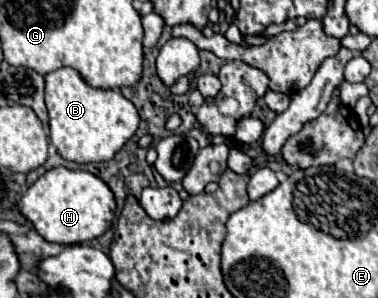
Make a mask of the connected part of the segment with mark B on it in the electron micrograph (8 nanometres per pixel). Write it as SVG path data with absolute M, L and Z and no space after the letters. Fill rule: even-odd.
M61 67L45 75L45 103L49 109L49 139L63 159L75 163L109 161L135 135L139 127L137 107L113 89L95 89L71 69Z

